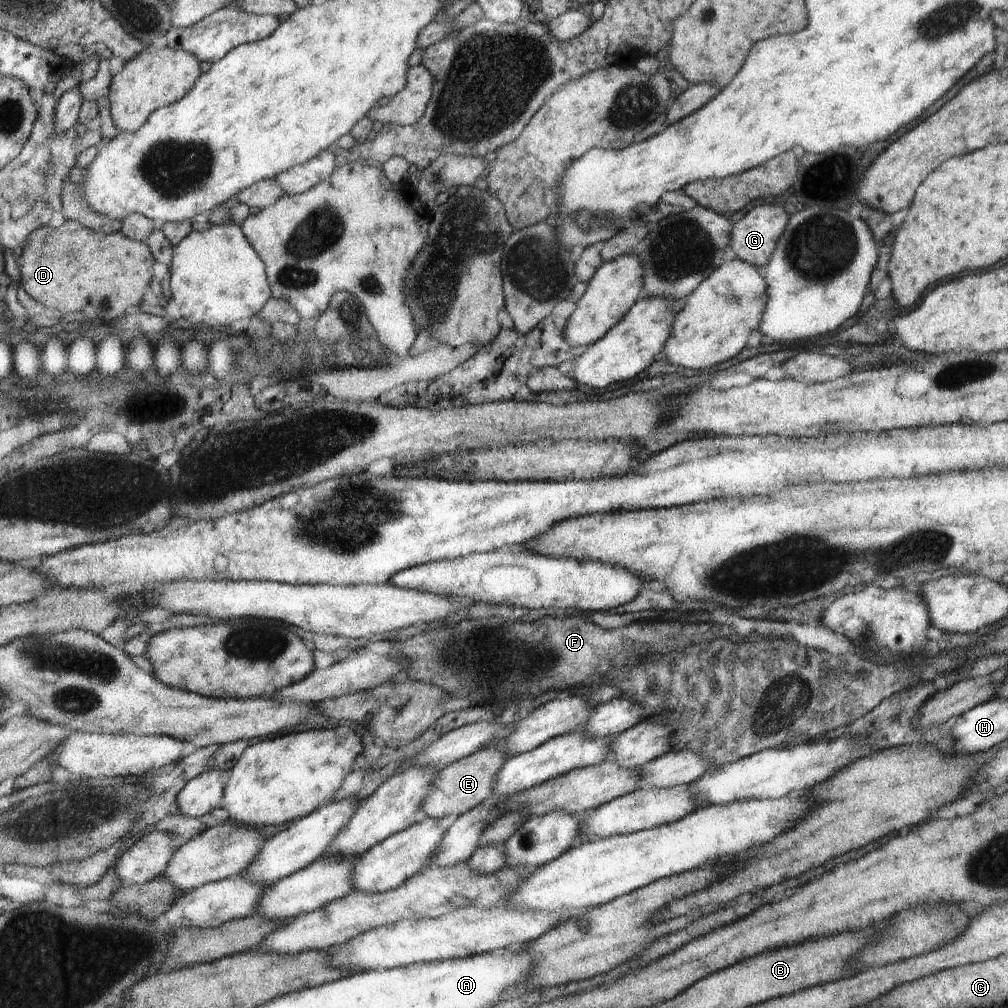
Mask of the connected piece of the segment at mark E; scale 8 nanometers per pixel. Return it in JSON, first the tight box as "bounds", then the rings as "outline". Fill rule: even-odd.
{"bounds":[421,746,506,819],"outline":[[[490,746],[447,765],[437,775],[433,790],[429,791],[421,810],[427,817],[435,819],[448,816],[460,817],[479,807],[481,803],[485,803],[494,794],[495,785],[499,780],[499,771],[505,764],[506,753],[499,746]]]}

